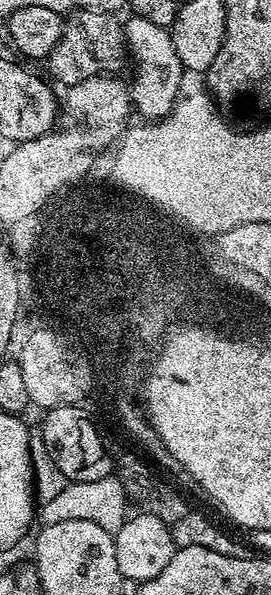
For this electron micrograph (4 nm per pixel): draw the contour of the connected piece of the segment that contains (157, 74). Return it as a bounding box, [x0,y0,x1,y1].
[123,16,186,120]

